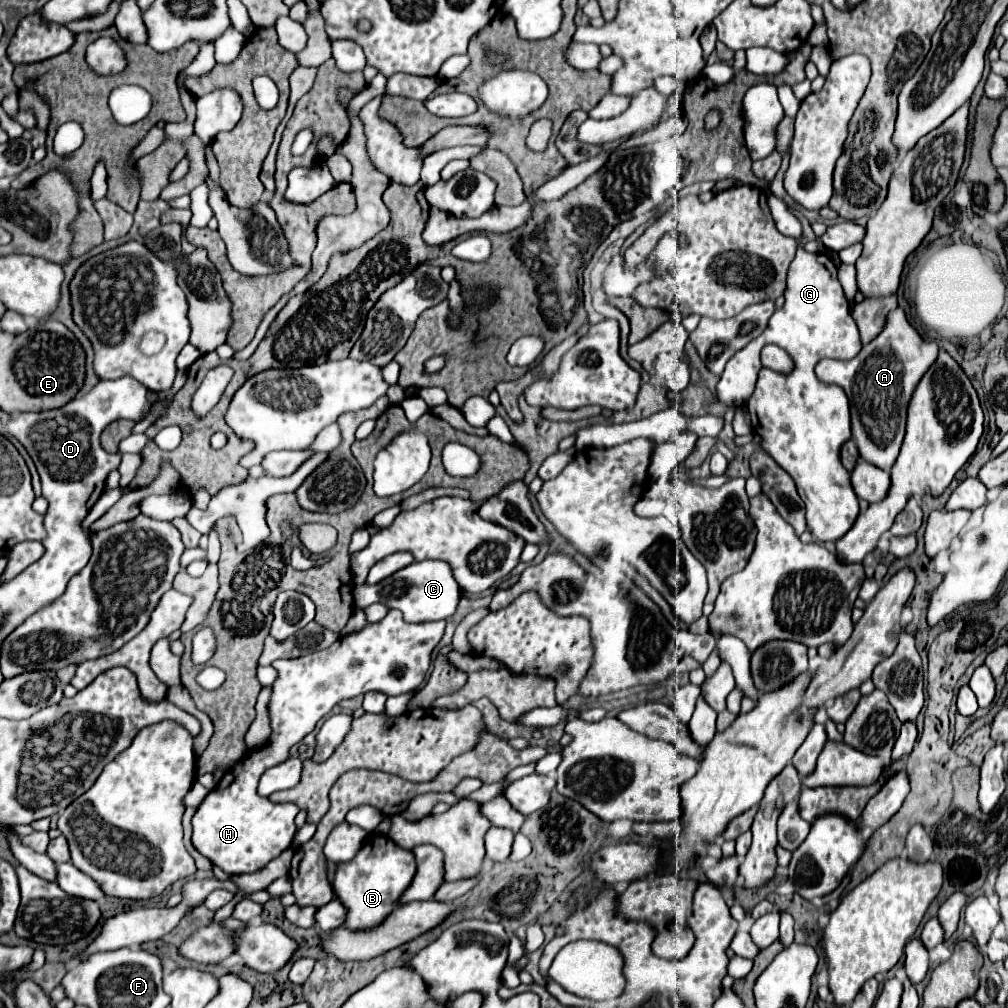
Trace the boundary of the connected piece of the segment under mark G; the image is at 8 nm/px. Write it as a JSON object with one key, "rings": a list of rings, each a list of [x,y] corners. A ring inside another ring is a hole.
{"rings":[[[770,193],[768,207],[776,229],[798,241],[798,251],[788,271],[786,301],[784,307],[770,317],[764,333],[728,361],[716,385],[716,401],[736,407],[748,401],[746,409],[752,415],[752,429],[760,437],[760,447],[794,479],[806,505],[806,523],[814,539],[838,541],[858,517],[858,499],[850,487],[850,473],[840,465],[840,447],[852,435],[850,411],[842,387],[818,381],[814,367],[820,359],[854,359],[862,349],[862,341],[850,313],[849,301],[836,279],[836,265],[828,255],[814,255],[802,247],[802,225],[784,199]],[[820,261],[824,261],[824,265]],[[770,343],[792,355],[796,365],[792,375],[780,375],[760,365],[760,351]]]}

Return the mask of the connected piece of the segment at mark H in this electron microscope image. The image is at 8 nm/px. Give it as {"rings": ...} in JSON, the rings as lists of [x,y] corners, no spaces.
{"rings":[[[390,609],[388,615],[378,621],[370,623],[364,629],[342,635],[338,641],[334,641],[330,647],[322,651],[314,651],[308,655],[302,655],[298,659],[278,659],[272,663],[272,667],[278,671],[276,681],[272,683],[272,695],[270,695],[270,727],[272,733],[268,737],[268,743],[264,747],[248,749],[246,755],[228,769],[228,773],[222,775],[218,785],[208,793],[208,797],[200,803],[198,811],[192,817],[192,845],[198,853],[208,857],[214,865],[218,865],[228,875],[240,875],[240,873],[254,873],[262,869],[268,861],[278,857],[282,851],[286,851],[292,843],[292,837],[296,833],[294,817],[300,811],[294,803],[272,803],[269,798],[260,797],[256,793],[256,785],[260,775],[290,757],[290,747],[300,743],[314,727],[316,723],[332,711],[332,707],[344,699],[354,699],[358,695],[364,695],[368,691],[380,691],[384,695],[402,695],[408,691],[418,689],[424,679],[426,671],[432,663],[432,651],[438,645],[438,641],[444,635],[444,621],[430,621],[430,623],[406,623],[402,619],[402,613],[396,609]]]}

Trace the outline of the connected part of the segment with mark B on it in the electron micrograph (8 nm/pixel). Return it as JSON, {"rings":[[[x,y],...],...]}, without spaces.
{"rings":[[[368,833],[356,857],[352,861],[340,863],[334,871],[332,889],[336,899],[346,907],[346,921],[342,927],[350,931],[366,931],[378,927],[384,917],[388,917],[392,909],[400,905],[400,897],[410,887],[414,875],[416,859],[412,851],[398,847],[388,835]]]}

